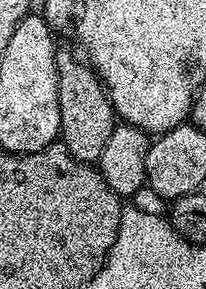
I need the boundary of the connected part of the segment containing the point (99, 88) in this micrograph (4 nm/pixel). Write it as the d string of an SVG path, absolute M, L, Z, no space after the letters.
M60 50L56 53L60 103L59 139L66 146L66 150L70 150L74 159L95 165L102 150L106 150L106 142L110 142L110 134L115 130L118 120L112 111L112 101L108 99L104 81L96 75L96 69L91 63L81 60L72 52Z

